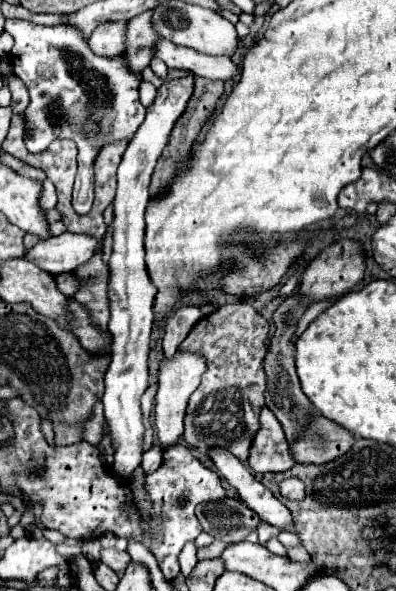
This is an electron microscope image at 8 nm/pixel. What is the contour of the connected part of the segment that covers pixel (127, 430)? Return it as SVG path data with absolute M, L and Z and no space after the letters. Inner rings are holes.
M194 76L164 82L158 88L154 102L146 108L146 120L142 128L130 140L122 162L118 166L118 190L114 198L114 252L110 256L110 366L106 372L106 392L102 398L108 434L114 448L114 468L122 476L130 476L144 456L144 418L140 410L140 396L148 388L148 344L152 330L152 304L156 288L150 282L144 262L144 210L150 200L148 186L156 160L166 148L174 122L186 110L186 102L194 92Z

